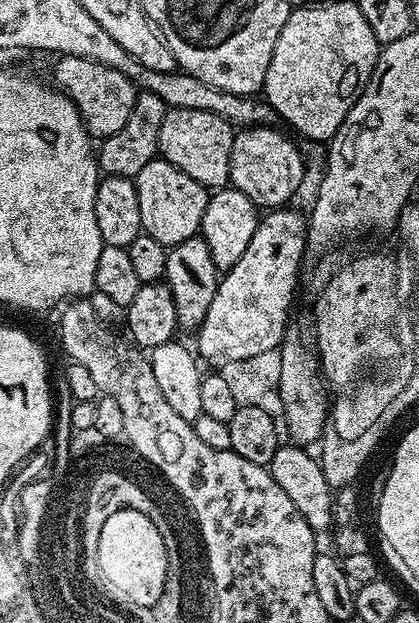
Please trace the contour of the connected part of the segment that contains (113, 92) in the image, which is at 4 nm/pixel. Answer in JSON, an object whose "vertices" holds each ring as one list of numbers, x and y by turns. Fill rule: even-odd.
{"vertices":[[60,56,55,62,51,81,55,89,64,91,64,95,76,105,84,121,84,127,93,139,103,140,114,136,114,132,118,132,122,124,130,120,130,112,134,112,138,93,135,82,122,76,122,72,108,68,106,64,98,64,94,60,78,56]]}

